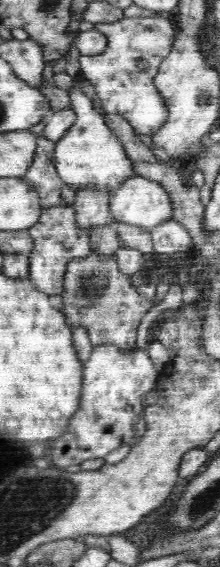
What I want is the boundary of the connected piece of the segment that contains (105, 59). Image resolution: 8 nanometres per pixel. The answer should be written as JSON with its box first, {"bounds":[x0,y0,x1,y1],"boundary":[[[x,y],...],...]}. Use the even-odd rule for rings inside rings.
{"bounds":[79,17,175,134],"boundary":[[[132,17],[110,23],[97,23],[94,28],[107,37],[107,46],[97,55],[79,57],[79,77],[88,79],[106,113],[120,114],[134,132],[157,134],[167,123],[168,108],[155,86],[155,77],[163,59],[172,51],[175,27],[168,18]]]}

